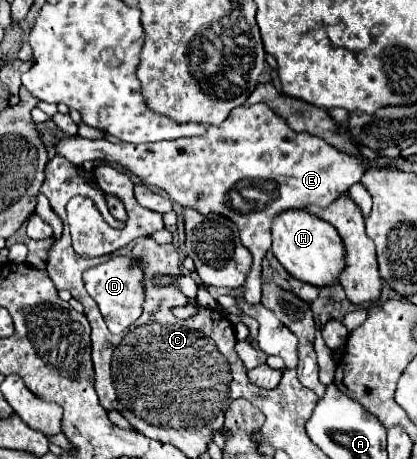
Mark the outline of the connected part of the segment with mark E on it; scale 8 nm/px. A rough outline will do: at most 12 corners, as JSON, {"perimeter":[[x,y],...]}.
{"perimeter":[[265,104],[205,136],[73,136],[73,166],[119,162],[177,204],[231,218],[261,300],[271,224],[327,208],[371,168]]}

